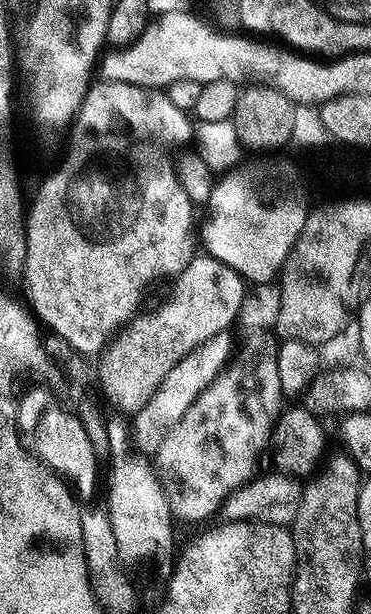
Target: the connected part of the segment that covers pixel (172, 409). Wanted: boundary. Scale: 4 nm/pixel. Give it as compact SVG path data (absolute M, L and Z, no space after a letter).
M222 330L216 336L203 341L189 352L172 371L161 380L160 387L153 392L152 399L133 415L131 420L132 445L140 454L155 456L167 434L183 418L193 402L208 386L216 380L221 371L232 361L237 343L231 330Z

